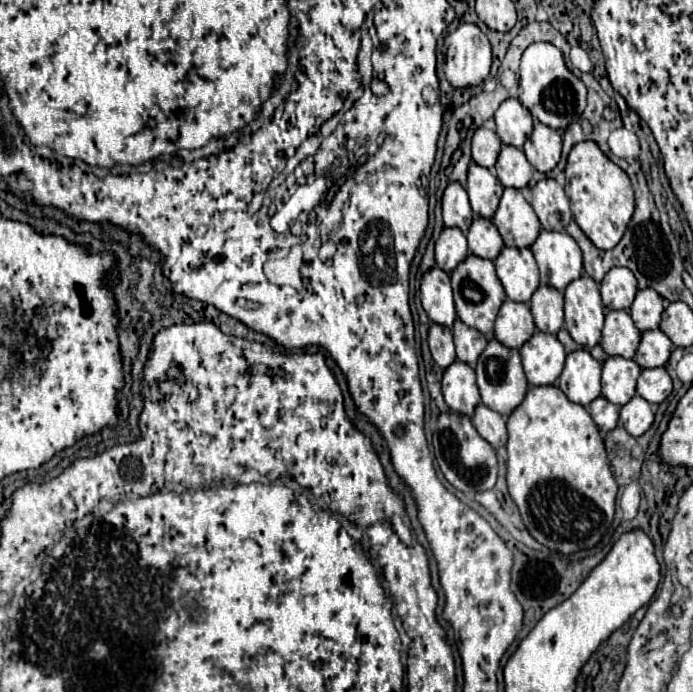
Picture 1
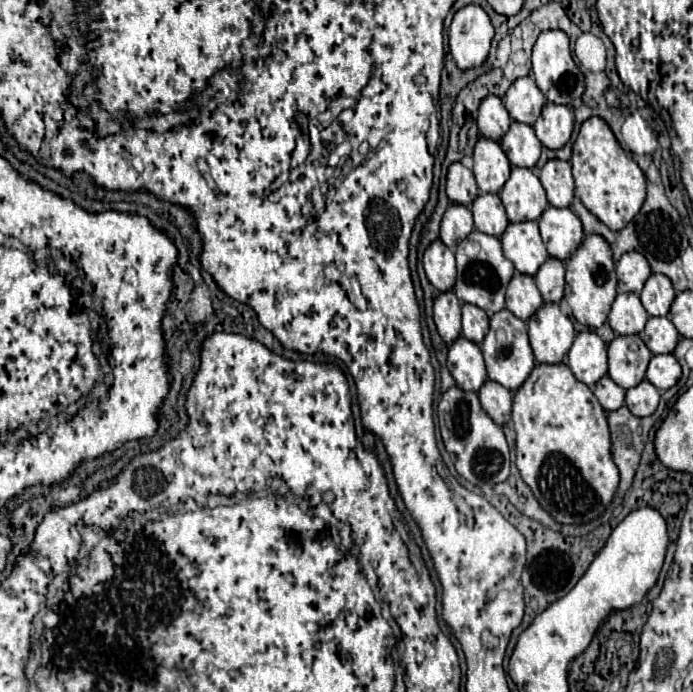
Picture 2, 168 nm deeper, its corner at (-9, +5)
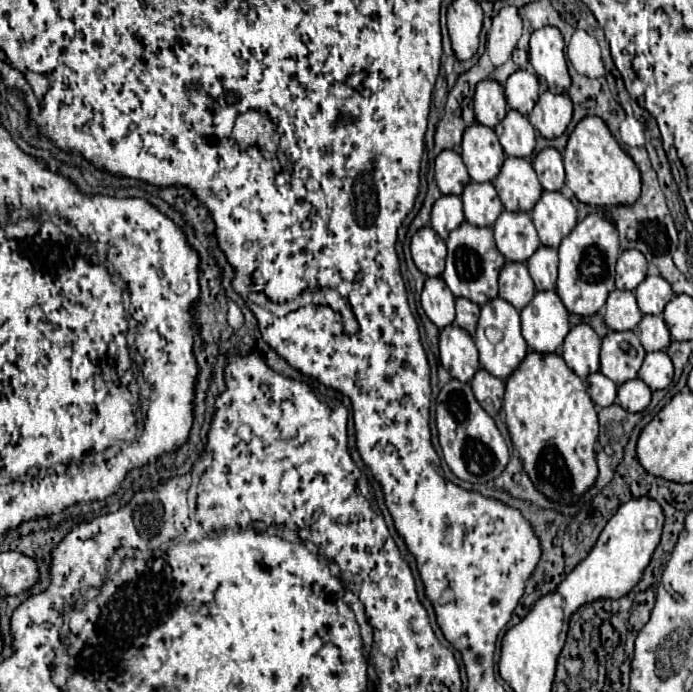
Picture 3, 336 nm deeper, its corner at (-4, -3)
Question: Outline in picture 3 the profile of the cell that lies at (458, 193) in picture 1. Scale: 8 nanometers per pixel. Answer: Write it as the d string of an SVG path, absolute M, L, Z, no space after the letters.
M445 150L437 156L435 180L441 194L457 194L457 196L461 196L461 190L471 182L461 156L453 150Z

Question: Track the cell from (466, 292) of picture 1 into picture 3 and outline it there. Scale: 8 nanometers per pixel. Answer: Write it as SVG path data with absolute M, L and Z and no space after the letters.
M467 222L461 224L457 230L449 234L447 252L449 252L447 266L441 278L445 280L445 284L449 286L455 298L465 298L479 306L489 302L489 298L497 298L497 290L499 290L497 278L507 260L499 254L491 228L477 228Z

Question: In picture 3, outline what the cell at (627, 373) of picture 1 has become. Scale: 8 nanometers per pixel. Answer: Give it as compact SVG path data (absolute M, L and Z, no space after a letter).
M609 332L601 346L601 374L613 380L617 386L637 378L645 360L645 350L635 332Z

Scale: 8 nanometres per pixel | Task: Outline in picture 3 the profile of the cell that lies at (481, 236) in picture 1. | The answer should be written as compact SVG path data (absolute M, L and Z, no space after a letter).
M469 182L461 194L465 220L473 226L491 228L493 222L503 212L503 204L491 182Z

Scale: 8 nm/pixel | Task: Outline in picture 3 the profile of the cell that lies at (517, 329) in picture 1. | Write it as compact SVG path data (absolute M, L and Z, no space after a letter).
M507 262L499 274L499 296L517 310L523 310L533 300L533 294L535 286L527 272L527 266Z

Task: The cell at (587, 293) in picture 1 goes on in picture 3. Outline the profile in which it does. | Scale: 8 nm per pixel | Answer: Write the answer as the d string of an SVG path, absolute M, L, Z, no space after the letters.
M589 214L575 230L561 242L559 252L559 278L555 292L569 314L595 316L611 290L615 290L615 262L621 254L615 226L599 214Z

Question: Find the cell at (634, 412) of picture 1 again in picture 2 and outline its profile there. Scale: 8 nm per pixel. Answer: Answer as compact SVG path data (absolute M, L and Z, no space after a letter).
M642 380L640 384L626 390L626 406L636 416L650 416L658 406L660 394L656 386L652 386L648 380Z

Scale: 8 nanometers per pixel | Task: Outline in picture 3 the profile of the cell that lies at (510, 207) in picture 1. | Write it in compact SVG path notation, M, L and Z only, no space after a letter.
M507 158L493 186L507 212L531 212L543 194L537 174L525 158Z

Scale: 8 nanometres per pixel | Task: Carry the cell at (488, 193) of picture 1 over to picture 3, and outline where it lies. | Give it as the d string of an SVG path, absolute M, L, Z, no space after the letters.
M473 124L463 134L461 158L467 166L467 172L473 182L493 182L501 172L505 162L505 152L495 136L495 132L487 126Z

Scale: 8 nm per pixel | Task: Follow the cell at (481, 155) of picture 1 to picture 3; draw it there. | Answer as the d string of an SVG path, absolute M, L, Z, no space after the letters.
M485 80L485 82L477 84L473 104L475 104L473 106L475 120L489 128L495 128L497 122L501 122L501 118L505 118L505 114L507 114L503 86L493 80Z

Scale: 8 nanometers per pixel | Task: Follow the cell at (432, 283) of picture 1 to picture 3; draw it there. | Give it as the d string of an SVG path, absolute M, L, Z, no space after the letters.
M423 228L415 232L411 240L411 256L415 266L429 278L437 278L445 270L445 242L431 230Z

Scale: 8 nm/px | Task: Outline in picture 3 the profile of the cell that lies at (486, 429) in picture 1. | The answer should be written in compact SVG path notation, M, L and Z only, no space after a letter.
M479 370L471 382L473 394L479 402L479 406L489 414L495 416L503 408L503 392L505 392L505 382L491 376L485 370Z

